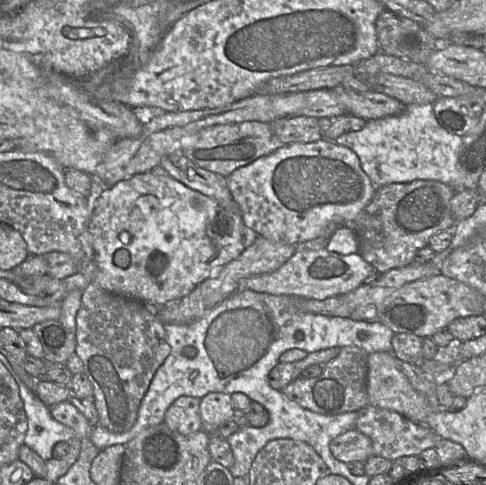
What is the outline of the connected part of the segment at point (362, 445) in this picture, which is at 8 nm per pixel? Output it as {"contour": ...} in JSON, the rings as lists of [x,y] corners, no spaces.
{"contour":[[[356,429],[348,430],[334,438],[329,448],[333,456],[344,463],[365,462],[374,455],[370,438]]]}

